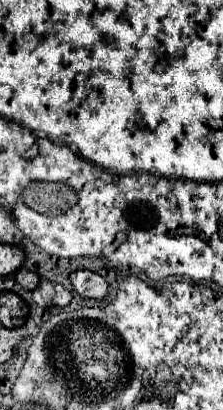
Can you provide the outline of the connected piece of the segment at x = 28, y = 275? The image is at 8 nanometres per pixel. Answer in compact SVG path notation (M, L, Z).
M20 269L20 271L16 273L16 281L18 281L18 283L24 287L24 289L32 291L32 289L36 289L36 287L38 287L38 283L40 283L40 277L38 277L36 273L32 273L32 271Z

